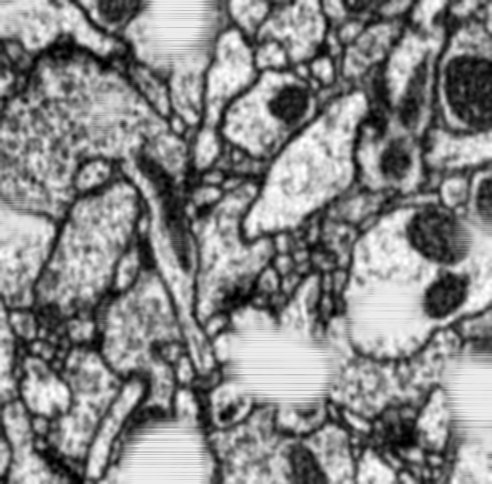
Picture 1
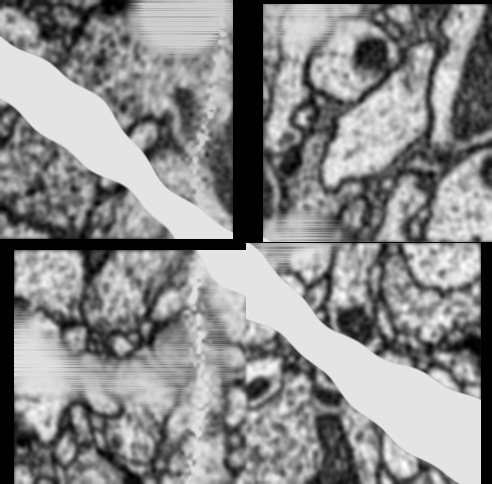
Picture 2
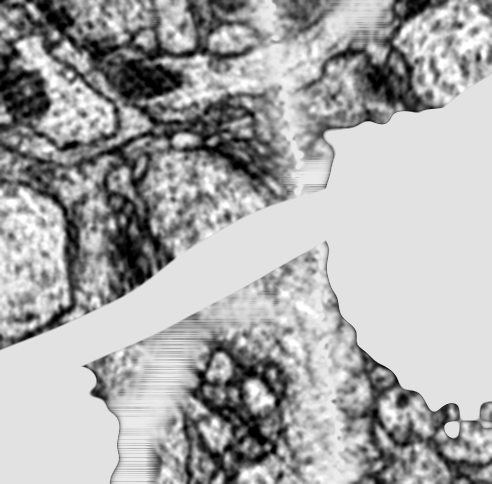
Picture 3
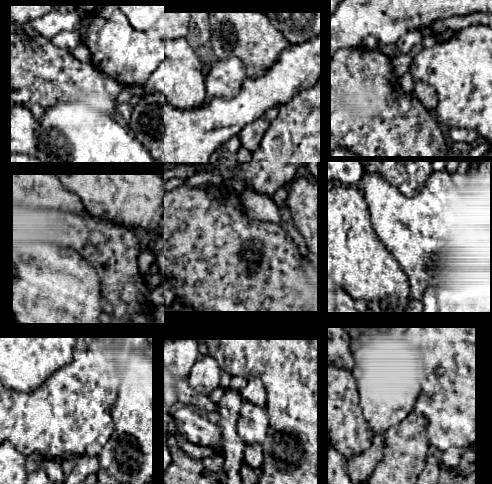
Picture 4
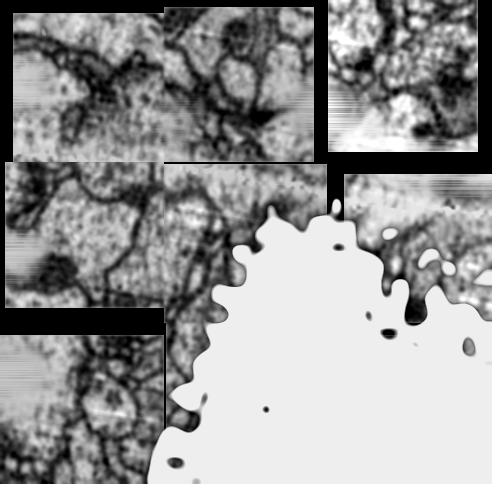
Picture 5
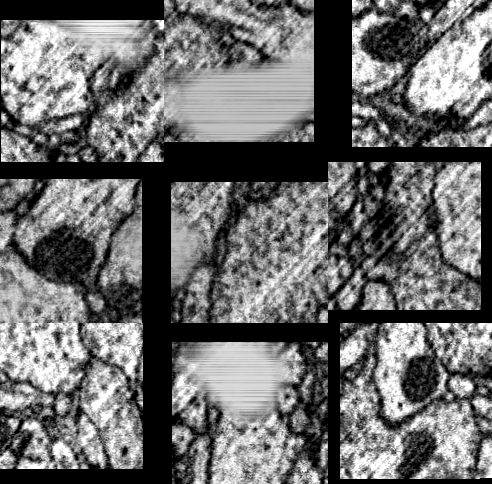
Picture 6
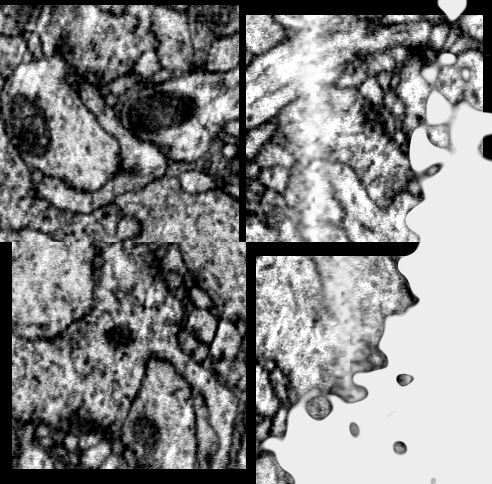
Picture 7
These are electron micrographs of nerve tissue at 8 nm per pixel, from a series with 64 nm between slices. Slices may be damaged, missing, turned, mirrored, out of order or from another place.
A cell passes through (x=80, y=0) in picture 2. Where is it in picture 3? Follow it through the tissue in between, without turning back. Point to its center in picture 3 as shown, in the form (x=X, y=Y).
(x=172, y=88)

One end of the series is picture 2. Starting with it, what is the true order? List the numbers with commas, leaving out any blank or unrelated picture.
2, 1, 5, 4, 6, 3, 7

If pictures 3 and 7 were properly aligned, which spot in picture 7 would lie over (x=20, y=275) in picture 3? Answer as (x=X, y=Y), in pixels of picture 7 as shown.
(x=43, y=287)

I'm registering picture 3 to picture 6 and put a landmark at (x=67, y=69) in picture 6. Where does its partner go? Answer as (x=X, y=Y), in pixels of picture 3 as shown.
(x=435, y=52)

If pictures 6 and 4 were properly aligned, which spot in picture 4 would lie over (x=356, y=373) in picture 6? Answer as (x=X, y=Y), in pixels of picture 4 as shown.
(x=189, y=454)

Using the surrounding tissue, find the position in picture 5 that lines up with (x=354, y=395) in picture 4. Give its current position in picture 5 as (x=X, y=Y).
(x=140, y=408)

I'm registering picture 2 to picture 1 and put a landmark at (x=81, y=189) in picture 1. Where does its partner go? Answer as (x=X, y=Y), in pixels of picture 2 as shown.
(x=103, y=191)

